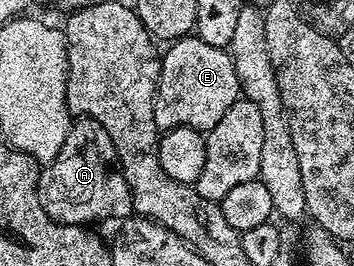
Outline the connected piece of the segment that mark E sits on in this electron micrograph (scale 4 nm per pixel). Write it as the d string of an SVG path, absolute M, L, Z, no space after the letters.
M186 35L170 44L161 57L161 74L155 95L155 127L170 129L214 129L242 96L235 63L225 49L211 47L196 35Z

